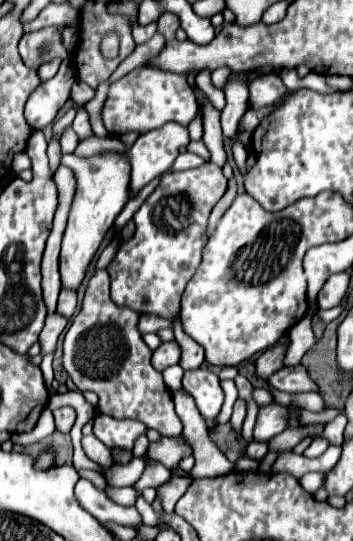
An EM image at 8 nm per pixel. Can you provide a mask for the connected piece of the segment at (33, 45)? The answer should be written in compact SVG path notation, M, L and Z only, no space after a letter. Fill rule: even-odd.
M54 26L24 34L18 44L18 52L22 60L28 60L26 64L28 68L38 68L40 64L50 62L52 58L58 58L58 56L68 58L68 52L66 48L62 48L60 34Z

